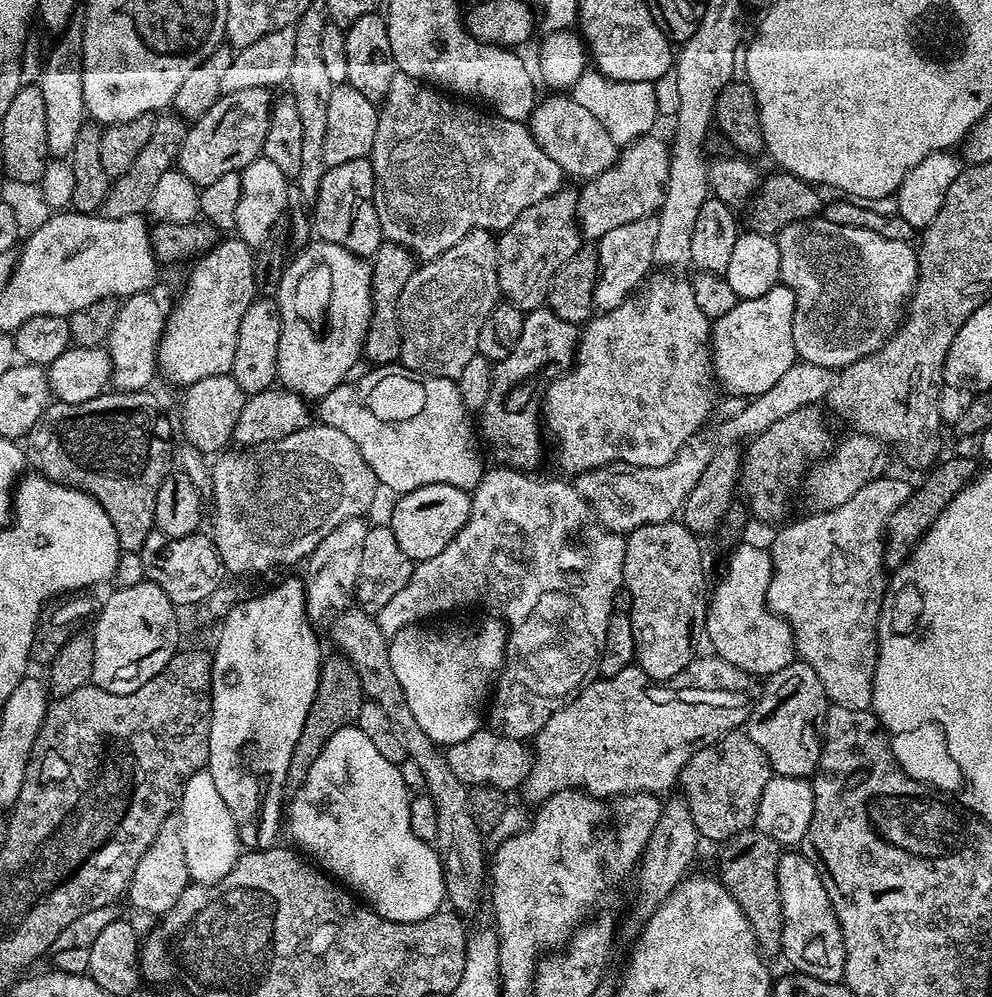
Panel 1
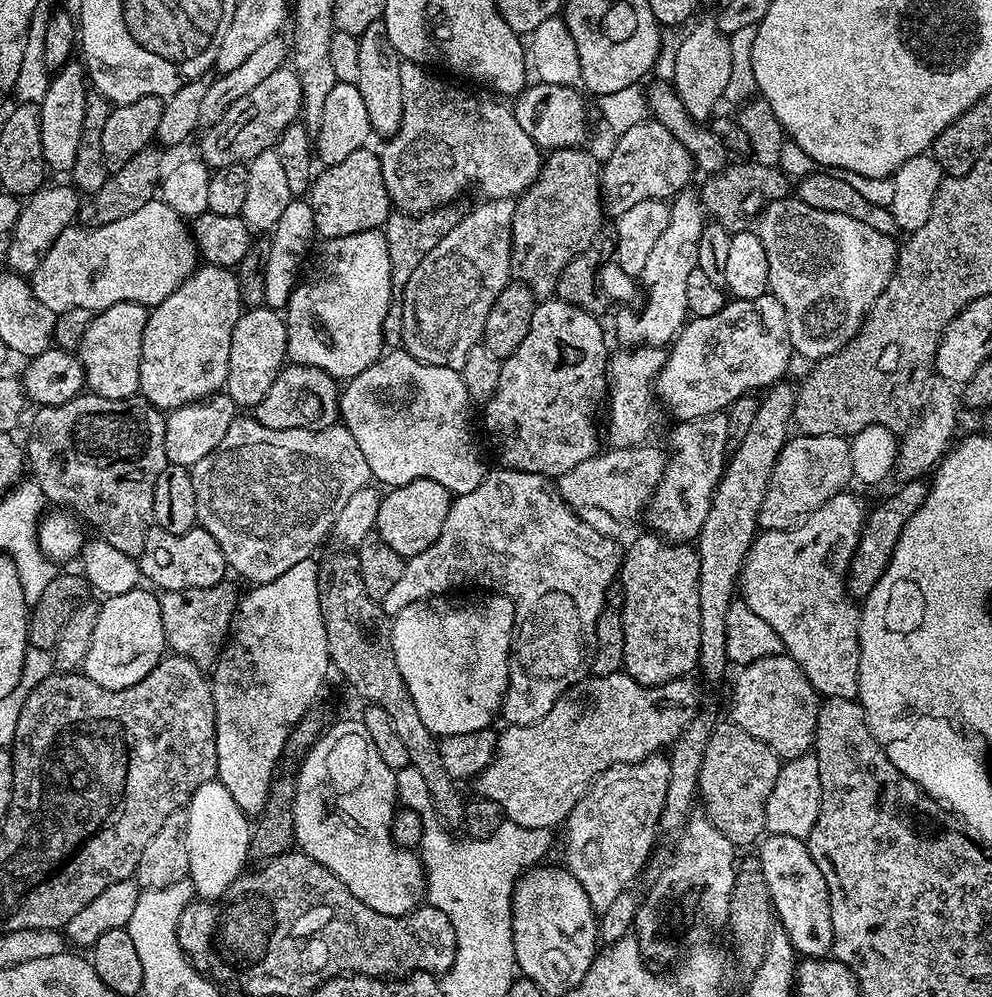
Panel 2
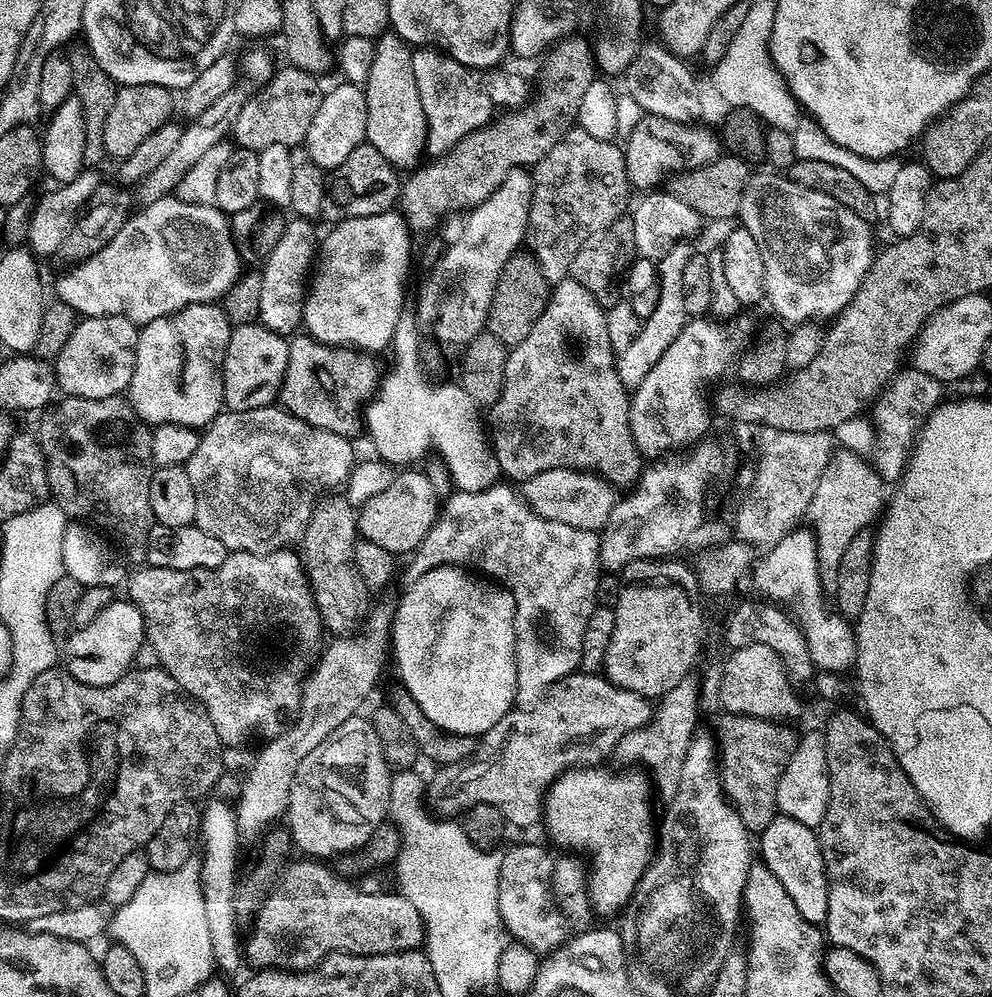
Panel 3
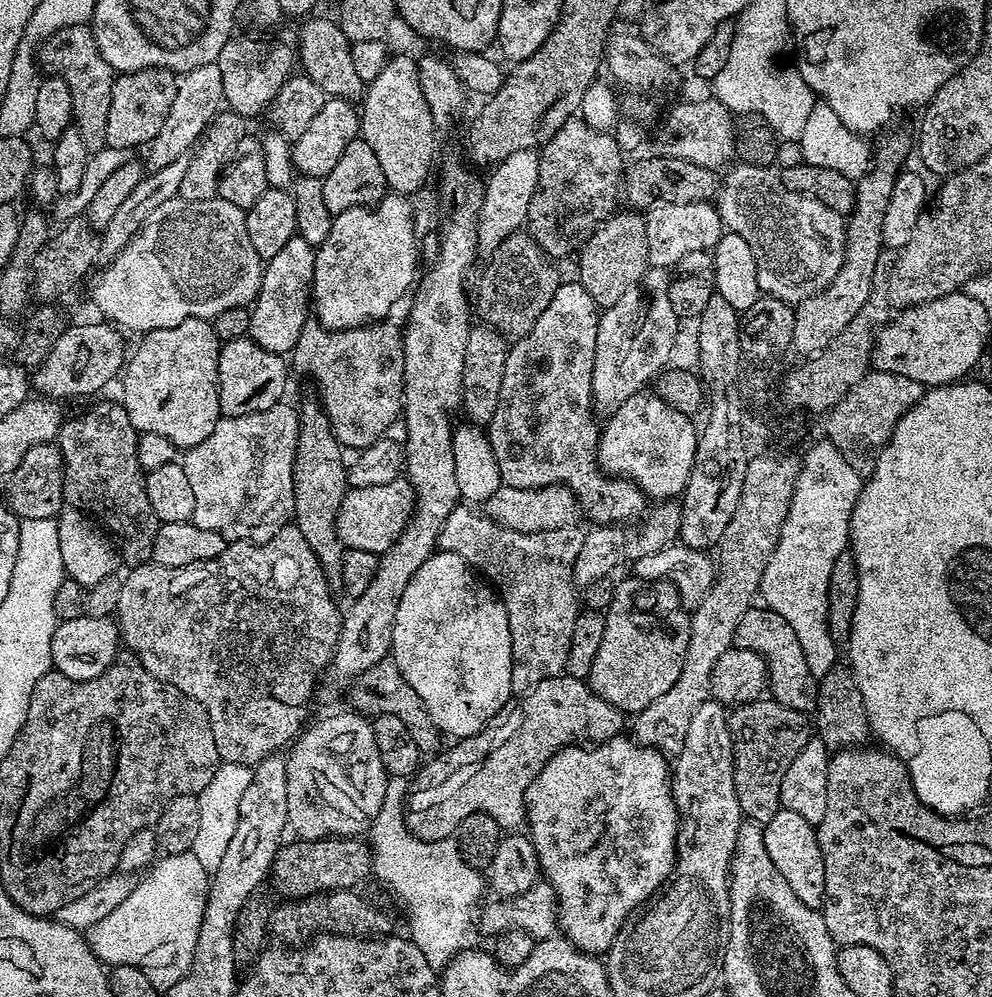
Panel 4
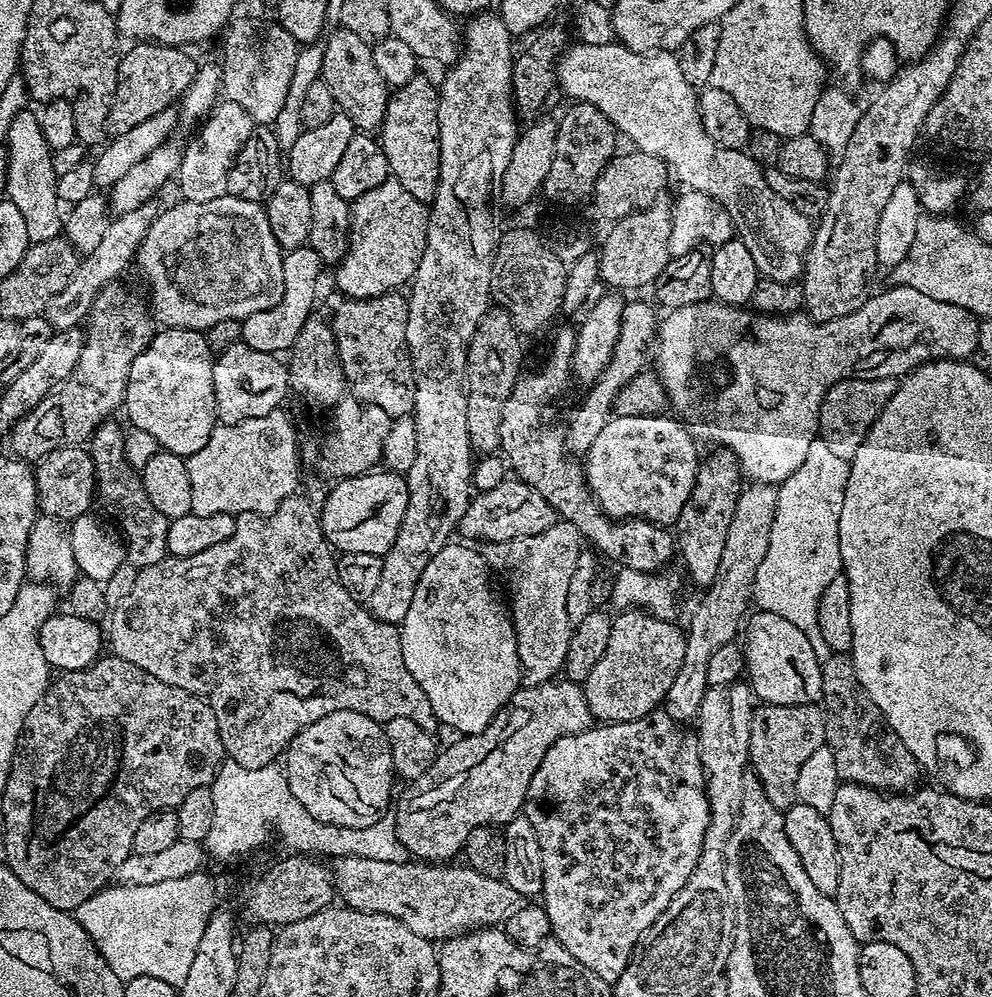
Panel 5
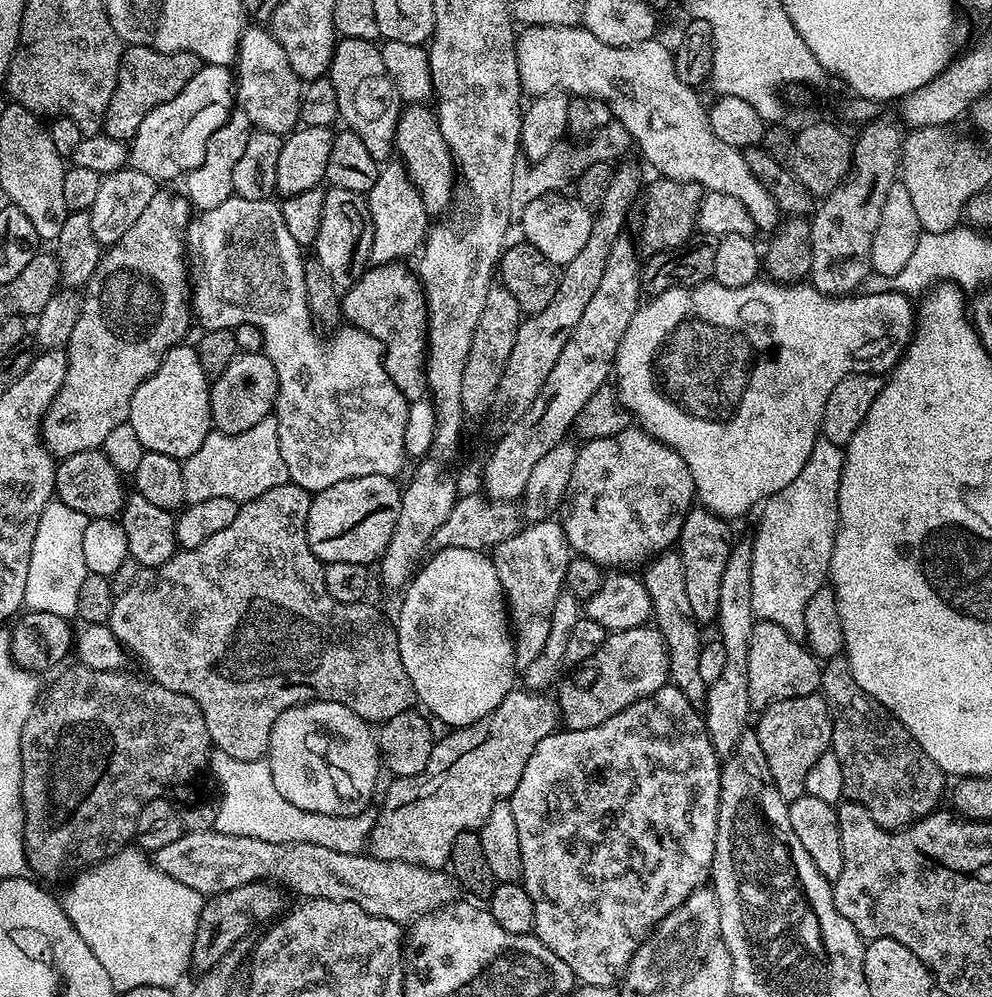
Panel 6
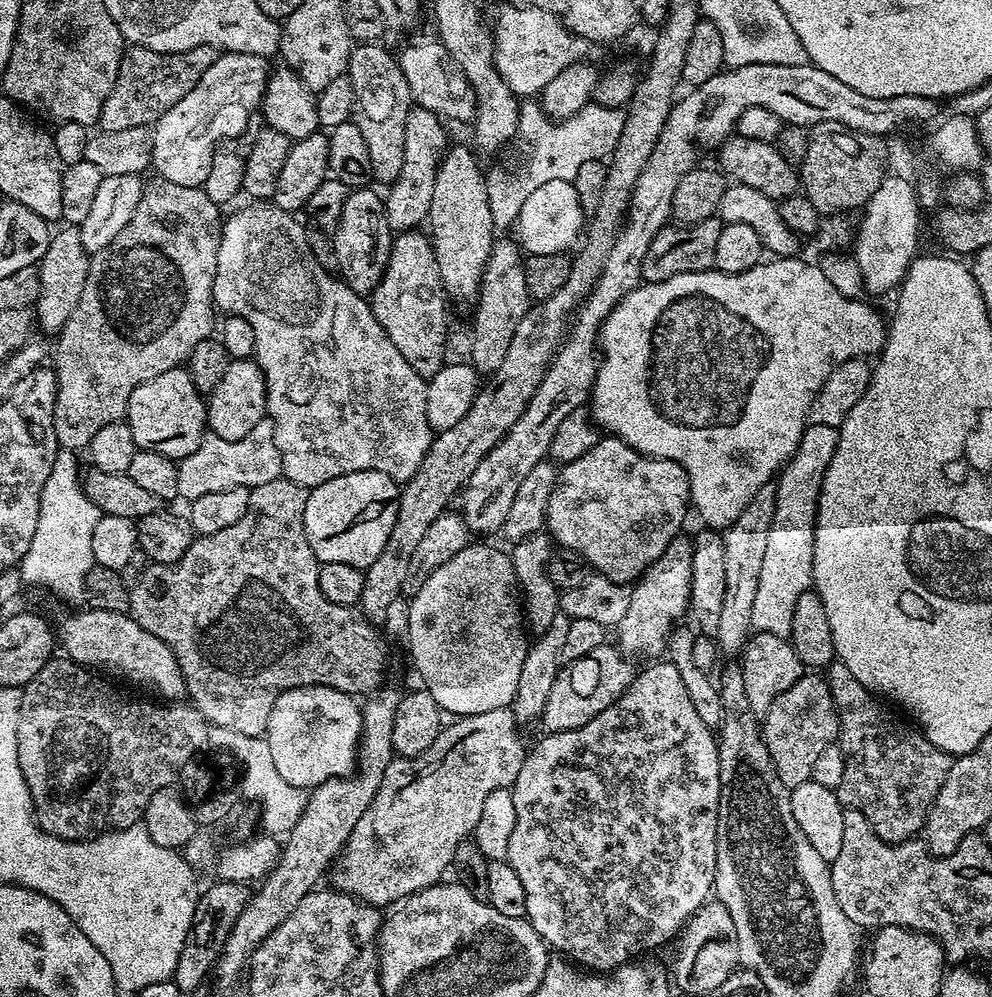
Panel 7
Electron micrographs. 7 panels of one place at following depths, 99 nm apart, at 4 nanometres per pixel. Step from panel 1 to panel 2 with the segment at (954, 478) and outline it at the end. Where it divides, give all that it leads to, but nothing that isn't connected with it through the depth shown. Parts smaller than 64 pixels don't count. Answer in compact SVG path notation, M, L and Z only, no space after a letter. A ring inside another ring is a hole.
M914 479L901 483L877 506L867 513L864 528L860 531L858 546L852 555L848 567L848 594L853 600L860 602L870 594L870 590L882 578L890 558L894 554L894 546L898 546L898 538L906 526L906 522L914 516L918 506L928 493L928 484L923 479Z

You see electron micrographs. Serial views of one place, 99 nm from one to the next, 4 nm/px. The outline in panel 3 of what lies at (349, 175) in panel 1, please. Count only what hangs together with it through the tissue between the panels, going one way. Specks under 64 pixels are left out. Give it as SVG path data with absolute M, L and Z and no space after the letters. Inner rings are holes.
M368 143L360 144L342 162L342 166L331 169L324 177L322 190L322 210L320 216L328 222L339 222L352 218L370 218L370 214L382 214L393 211L400 199L402 183L397 169L374 150Z

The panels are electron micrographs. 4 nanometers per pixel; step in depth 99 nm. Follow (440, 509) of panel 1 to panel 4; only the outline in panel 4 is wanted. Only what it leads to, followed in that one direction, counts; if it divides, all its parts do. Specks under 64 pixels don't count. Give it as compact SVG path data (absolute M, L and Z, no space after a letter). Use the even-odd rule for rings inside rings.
M407 478L385 482L383 486L349 488L336 515L336 533L345 548L383 554L387 548L394 546L415 507L416 495Z

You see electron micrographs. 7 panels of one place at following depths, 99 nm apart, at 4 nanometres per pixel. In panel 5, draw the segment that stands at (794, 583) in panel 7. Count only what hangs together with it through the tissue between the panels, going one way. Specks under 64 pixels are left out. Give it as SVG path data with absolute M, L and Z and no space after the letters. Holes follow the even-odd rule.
M817 438L810 442L810 451L802 461L802 466L798 466L798 470L794 470L794 474L790 474L790 478L786 478L776 488L774 522L770 526L766 558L762 558L752 583L751 603L759 611L777 614L786 622L793 623L817 650L823 647L817 624L818 598L822 598L822 590L826 590L826 586L830 586L830 582L834 582L834 578L842 572L838 520L842 518L842 498L846 498L848 466L849 461L833 455L824 441Z

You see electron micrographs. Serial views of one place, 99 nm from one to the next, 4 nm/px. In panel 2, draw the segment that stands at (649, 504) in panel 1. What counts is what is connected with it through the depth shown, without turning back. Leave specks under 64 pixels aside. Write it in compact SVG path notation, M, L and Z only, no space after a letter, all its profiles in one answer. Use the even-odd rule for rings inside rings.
M612 448L591 456L578 466L561 471L558 495L568 509L586 526L594 526L598 534L620 538L627 528L636 524L636 519L645 515L648 501L656 493L658 482L664 473L666 456L656 448Z

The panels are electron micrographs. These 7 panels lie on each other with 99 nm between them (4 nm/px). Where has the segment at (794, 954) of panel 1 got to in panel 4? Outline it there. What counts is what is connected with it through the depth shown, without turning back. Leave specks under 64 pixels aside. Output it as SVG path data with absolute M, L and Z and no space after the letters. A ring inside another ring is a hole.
M781 807L780 811L774 814L774 818L770 818L770 822L763 825L762 831L766 842L766 854L770 854L770 862L774 862L774 866L778 866L778 874L782 874L782 878L786 878L786 882L790 882L790 890L794 890L794 894L798 894L798 899L806 902L806 906L817 910L823 909L826 870L824 869L824 855L820 849L814 825L806 822L806 818L802 818L802 814L794 814L794 810Z

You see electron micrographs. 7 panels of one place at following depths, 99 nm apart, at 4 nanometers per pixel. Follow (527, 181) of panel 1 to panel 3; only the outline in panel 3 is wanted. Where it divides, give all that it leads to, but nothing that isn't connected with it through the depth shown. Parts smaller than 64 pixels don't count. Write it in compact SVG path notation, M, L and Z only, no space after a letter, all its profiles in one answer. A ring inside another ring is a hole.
M416 48L412 53L412 66L414 68L414 86L418 88L418 98L422 100L422 110L425 114L428 137L426 139L426 152L429 157L437 158L448 152L459 140L466 138L472 132L489 127L493 123L494 106L484 92L484 85L474 77L473 69L460 64L452 56L434 48Z

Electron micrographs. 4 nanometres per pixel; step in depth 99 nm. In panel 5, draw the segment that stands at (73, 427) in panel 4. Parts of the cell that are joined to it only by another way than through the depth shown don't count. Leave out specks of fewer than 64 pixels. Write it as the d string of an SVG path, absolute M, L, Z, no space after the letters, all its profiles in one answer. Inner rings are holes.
M105 422L101 424L90 441L90 455L96 467L96 494L101 501L104 499L104 504L112 511L113 518L124 527L122 540L126 545L127 563L131 564L136 570L149 568L166 558L168 553L166 534L168 533L169 519L162 514L158 514L158 510L154 510L154 506L150 506L150 498L146 498L139 475L126 462L126 456L124 454L125 429L123 427L119 428L118 425L112 423Z

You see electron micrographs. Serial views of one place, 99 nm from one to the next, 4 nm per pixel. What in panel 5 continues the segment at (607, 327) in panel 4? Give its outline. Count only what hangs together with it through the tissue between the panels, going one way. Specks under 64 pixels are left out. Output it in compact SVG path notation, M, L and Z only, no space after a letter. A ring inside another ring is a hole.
M640 300L634 301L633 304L625 303L622 326L618 334L618 342L614 346L614 354L610 358L606 370L602 370L600 377L594 383L587 385L585 392L588 393L581 398L580 405L573 410L572 417L569 418L568 424L566 423L564 445L568 447L569 453L573 457L583 457L590 450L590 446L594 446L594 441L598 439L602 426L606 426L606 422L610 418L618 390L622 390L622 386L626 386L626 382L630 382L637 374L645 371L647 364L644 363L647 360L649 363L650 345L655 341L658 327L657 309L651 303L649 304L643 304Z

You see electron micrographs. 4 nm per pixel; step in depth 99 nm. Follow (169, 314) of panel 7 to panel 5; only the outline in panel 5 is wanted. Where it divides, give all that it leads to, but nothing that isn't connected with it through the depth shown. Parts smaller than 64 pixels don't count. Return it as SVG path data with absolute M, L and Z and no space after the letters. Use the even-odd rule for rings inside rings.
M113 282L94 298L83 334L82 354L78 354L74 370L10 429L11 451L25 462L41 460L50 450L91 441L97 428L111 417L108 415L123 405L130 366L152 341L154 317L147 303L140 304L139 298L131 296L120 282Z

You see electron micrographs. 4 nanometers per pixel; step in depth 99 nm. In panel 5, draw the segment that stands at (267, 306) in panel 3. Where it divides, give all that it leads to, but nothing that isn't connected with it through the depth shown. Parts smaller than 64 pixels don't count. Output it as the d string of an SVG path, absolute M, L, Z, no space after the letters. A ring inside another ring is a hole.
M304 245L289 249L283 260L283 284L277 303L272 305L262 316L250 316L241 321L241 343L250 346L252 350L272 355L289 351L293 342L297 340L302 326L313 313L314 298L316 296L316 281L320 278L320 268L323 269L323 261L318 253Z

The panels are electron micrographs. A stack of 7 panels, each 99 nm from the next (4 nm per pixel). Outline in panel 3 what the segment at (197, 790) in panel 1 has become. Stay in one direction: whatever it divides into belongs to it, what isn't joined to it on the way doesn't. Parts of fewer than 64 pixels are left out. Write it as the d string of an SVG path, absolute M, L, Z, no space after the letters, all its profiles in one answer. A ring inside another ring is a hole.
M212 802L201 811L200 844L200 884L203 886L203 902L206 909L206 920L209 923L210 942L213 963L225 973L229 981L241 979L240 973L246 969L243 962L242 938L238 936L240 917L234 906L236 897L236 866L238 864L238 846L240 846L239 832L233 807L224 802Z

